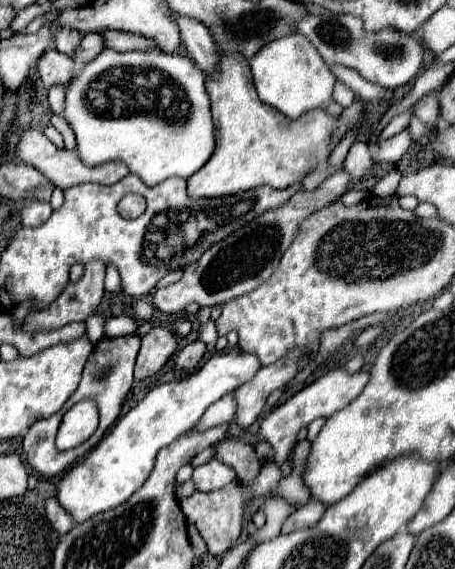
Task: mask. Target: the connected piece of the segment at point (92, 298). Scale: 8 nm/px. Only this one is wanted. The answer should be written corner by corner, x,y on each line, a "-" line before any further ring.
103,262
85,264
85,274
79,282
69,282
63,294
49,308
27,316
27,332
55,330
69,322
85,322
103,298
103,280

